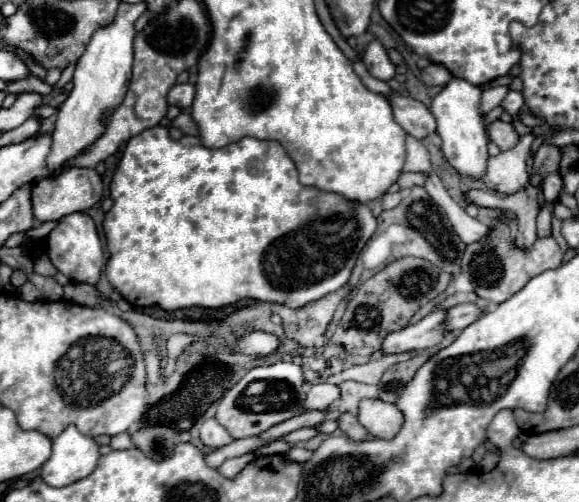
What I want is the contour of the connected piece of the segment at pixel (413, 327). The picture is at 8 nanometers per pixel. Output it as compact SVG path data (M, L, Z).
M435 310L417 324L409 324L397 332L389 332L383 340L381 352L401 354L401 352L433 348L445 334L445 330L441 330L443 318L445 318L445 310Z

